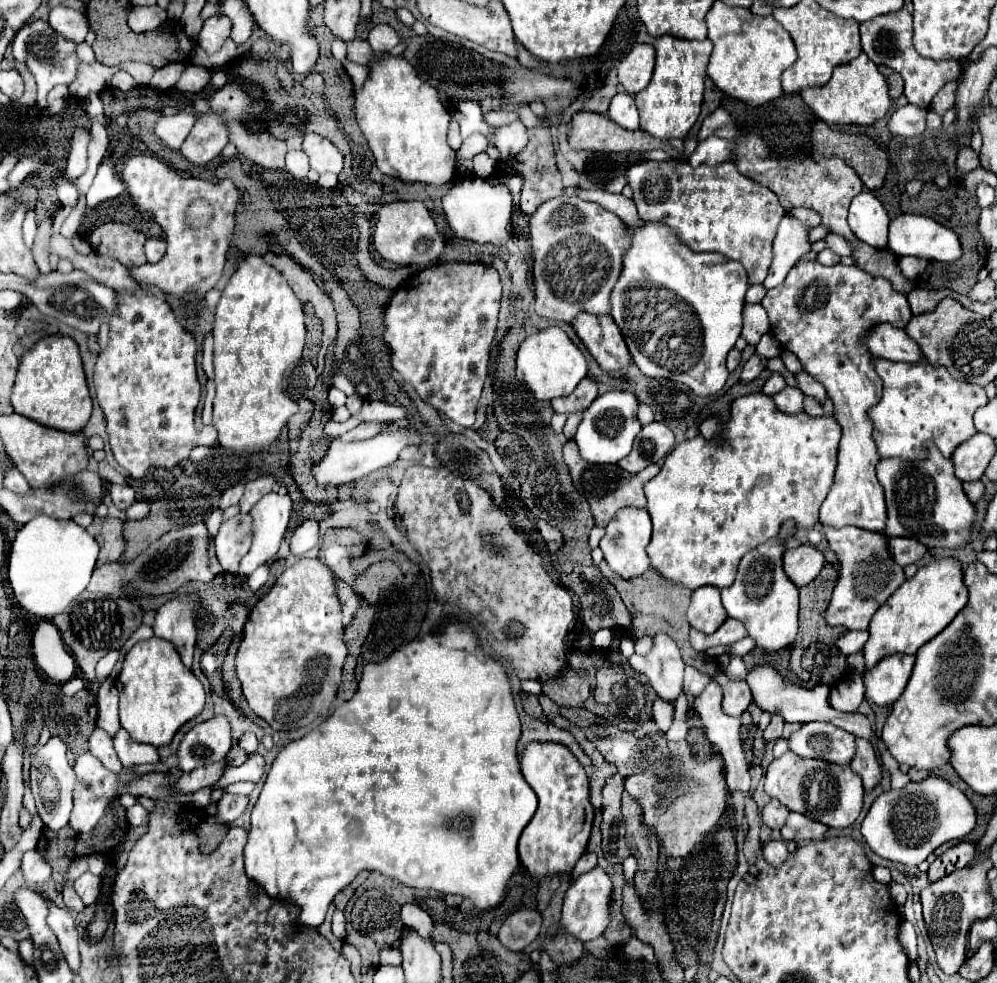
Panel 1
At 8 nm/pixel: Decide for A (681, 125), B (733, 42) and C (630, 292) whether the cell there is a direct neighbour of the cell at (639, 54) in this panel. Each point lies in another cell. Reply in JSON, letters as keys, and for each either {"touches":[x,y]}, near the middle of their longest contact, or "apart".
{"A":{"touches":[652,72]},"B":"apart","C":"apart"}

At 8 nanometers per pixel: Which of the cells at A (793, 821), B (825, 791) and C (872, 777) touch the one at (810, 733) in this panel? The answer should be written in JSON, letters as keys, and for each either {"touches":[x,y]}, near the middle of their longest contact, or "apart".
{"A":"apart","B":{"touches":[818,758]},"C":{"touches":[855,751]}}

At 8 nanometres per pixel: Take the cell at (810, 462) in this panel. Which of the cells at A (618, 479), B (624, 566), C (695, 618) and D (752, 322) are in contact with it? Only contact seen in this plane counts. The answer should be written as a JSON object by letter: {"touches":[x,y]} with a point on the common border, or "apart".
{"A":{"touches":[645,485]},"B":{"touches":[650,537]},"C":{"touches":[708,584]},"D":"apart"}

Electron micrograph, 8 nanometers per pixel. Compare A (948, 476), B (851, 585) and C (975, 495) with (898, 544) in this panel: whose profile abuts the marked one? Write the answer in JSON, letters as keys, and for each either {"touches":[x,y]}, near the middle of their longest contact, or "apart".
{"A":{"touches":[912,538]},"B":{"touches":[891,554]},"C":"apart"}

